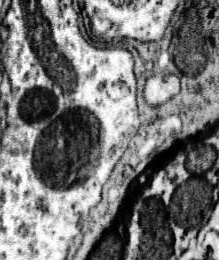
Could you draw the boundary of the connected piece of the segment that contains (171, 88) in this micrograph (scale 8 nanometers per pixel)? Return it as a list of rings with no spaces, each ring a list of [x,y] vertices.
[[[154,74],[144,86],[144,100],[148,106],[162,106],[180,92],[180,80],[174,74]]]

